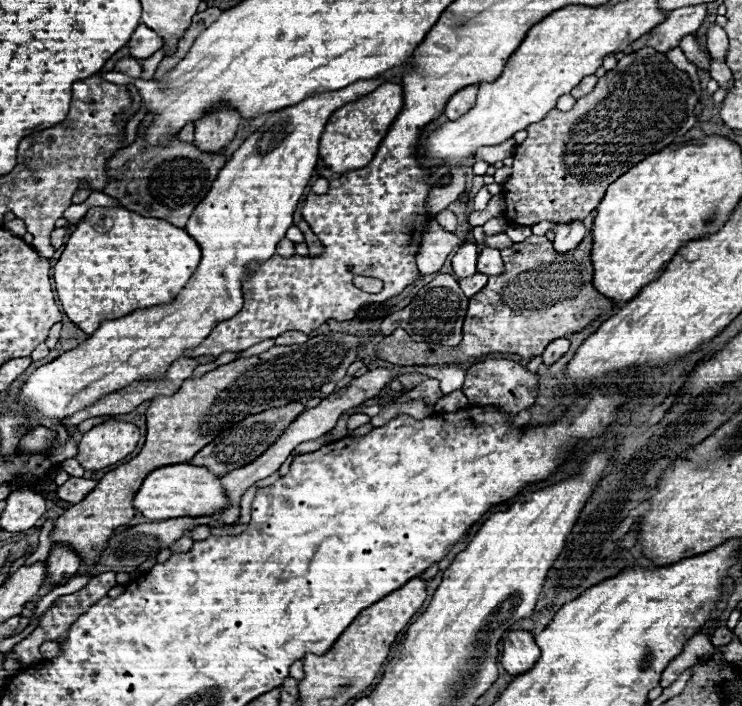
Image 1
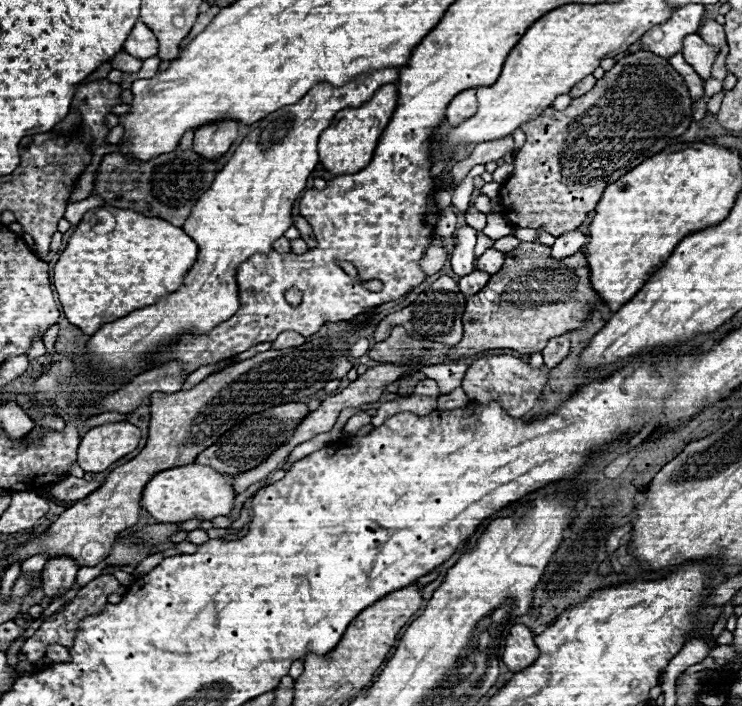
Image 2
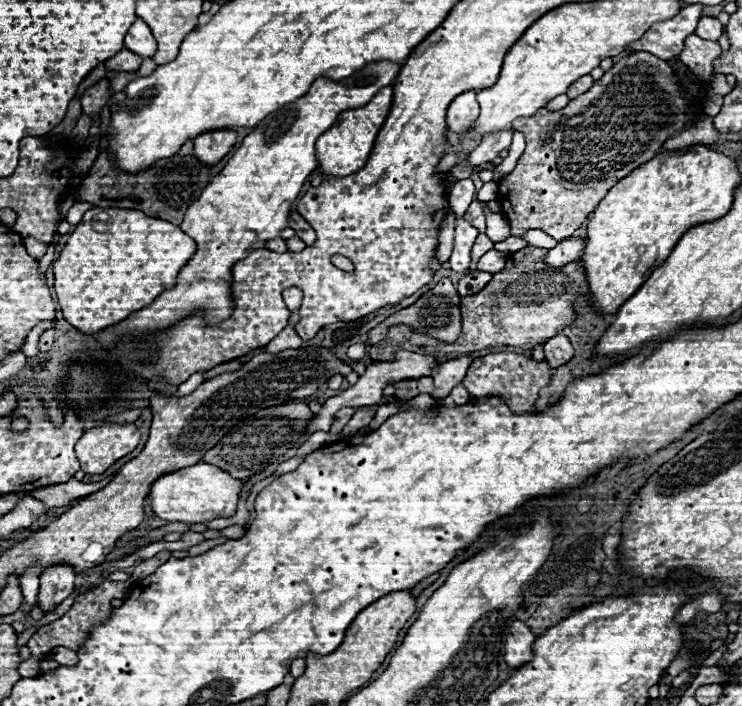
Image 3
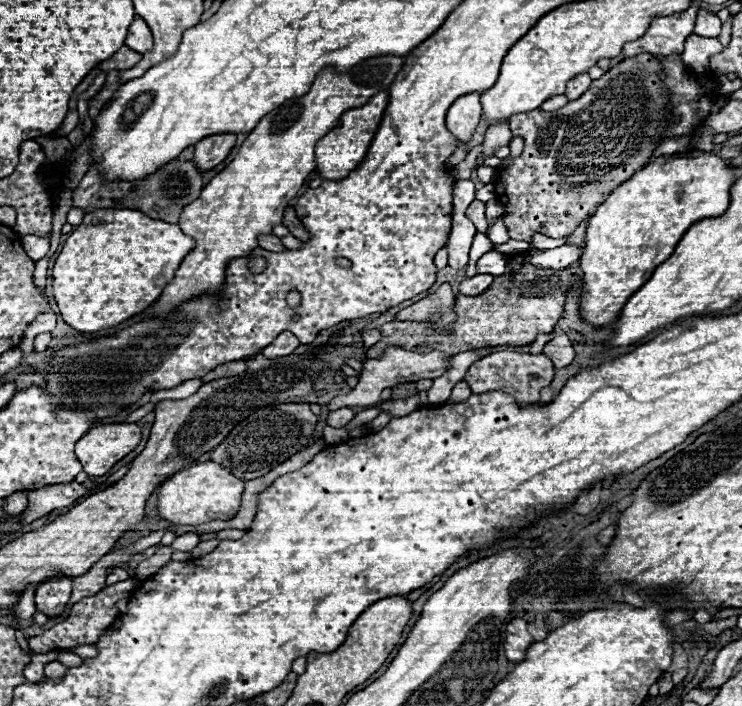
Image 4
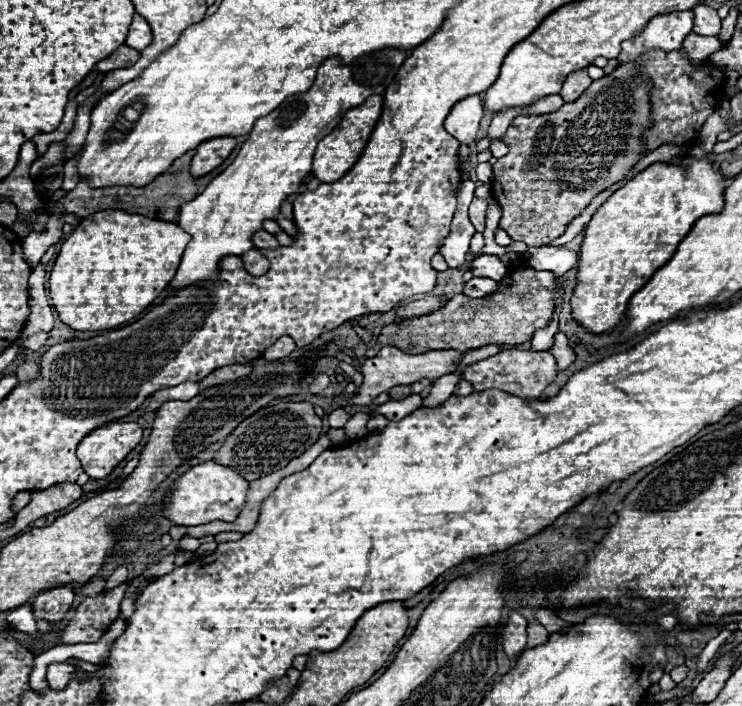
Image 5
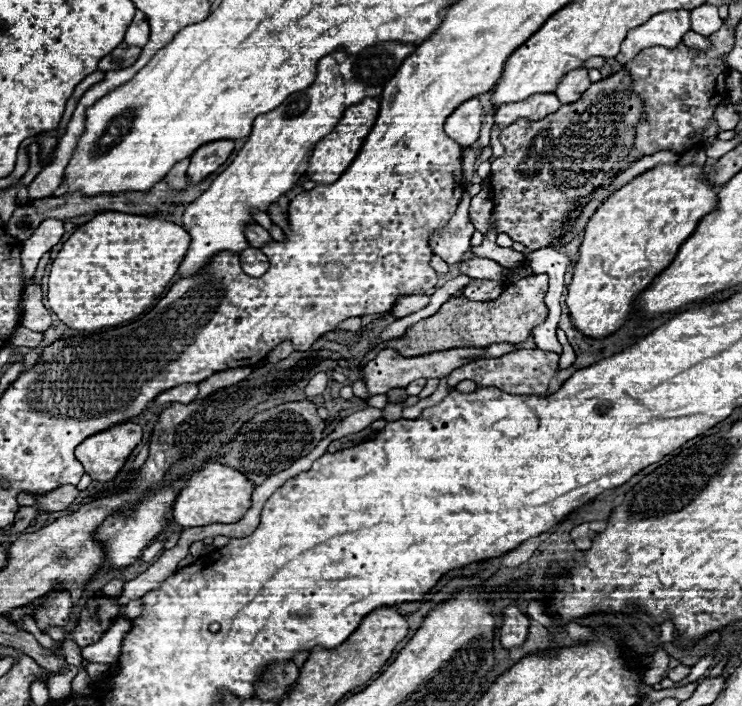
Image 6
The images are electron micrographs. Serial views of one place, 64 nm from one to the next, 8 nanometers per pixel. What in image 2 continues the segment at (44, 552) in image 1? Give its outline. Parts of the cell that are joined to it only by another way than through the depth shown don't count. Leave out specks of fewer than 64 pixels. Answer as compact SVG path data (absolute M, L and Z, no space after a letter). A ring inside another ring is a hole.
M36 554L36 556L28 558L28 560L22 562L22 572L24 574L36 574L36 572L40 572L44 568L46 560L48 560L46 554Z

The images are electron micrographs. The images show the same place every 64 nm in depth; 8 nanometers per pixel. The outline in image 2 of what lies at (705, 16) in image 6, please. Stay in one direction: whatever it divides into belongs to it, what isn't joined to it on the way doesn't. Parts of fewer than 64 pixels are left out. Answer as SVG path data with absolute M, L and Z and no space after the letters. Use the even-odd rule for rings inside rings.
M706 20L702 24L702 28L698 30L698 34L714 48L722 48L726 44L726 34L724 34L724 28L716 22L716 20Z

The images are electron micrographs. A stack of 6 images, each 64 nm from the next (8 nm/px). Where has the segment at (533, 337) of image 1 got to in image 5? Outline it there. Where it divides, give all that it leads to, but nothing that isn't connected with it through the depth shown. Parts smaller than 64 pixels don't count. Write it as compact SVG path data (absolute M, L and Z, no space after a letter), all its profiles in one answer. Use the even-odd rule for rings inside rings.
M530 266L506 274L498 282L498 290L484 298L470 298L464 294L456 294L438 314L402 320L400 324L388 324L382 328L374 348L366 352L366 358L378 354L384 346L398 346L404 352L418 354L428 350L472 350L488 344L524 344L532 340L534 332L546 328L554 316L554 292L556 288L564 288L566 280L556 282L556 276L548 270L532 270Z

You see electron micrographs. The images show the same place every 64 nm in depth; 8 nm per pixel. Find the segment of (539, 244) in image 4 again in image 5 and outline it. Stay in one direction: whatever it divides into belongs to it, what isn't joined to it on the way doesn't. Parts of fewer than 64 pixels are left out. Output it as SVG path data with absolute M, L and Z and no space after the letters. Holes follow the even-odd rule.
M622 180L622 182L614 184L614 186L610 186L608 190L600 192L600 194L598 194L598 196L596 196L596 198L594 198L590 204L588 204L588 208L586 208L586 210L584 210L584 212L582 212L582 214L580 214L580 216L578 216L578 218L572 222L572 224L568 224L566 232L564 232L560 238L552 240L550 244L556 244L556 246L564 246L566 242L570 242L570 240L572 240L572 238L574 238L574 236L576 236L576 234L578 234L578 232L580 232L580 230L582 230L582 228L584 228L584 226L590 222L590 218L592 218L592 214L596 212L596 208L598 208L598 206L600 206L600 204L602 204L602 202L604 202L604 200L606 200L610 194L614 194L614 192L616 192L616 190L618 190L622 184L626 184L626 180Z

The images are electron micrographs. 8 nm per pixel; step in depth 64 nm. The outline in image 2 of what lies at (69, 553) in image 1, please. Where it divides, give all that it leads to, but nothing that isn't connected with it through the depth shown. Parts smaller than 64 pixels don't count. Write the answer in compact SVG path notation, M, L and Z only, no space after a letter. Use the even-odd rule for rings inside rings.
M54 556L48 558L44 570L42 570L42 586L44 596L62 596L76 580L78 564L68 556Z

